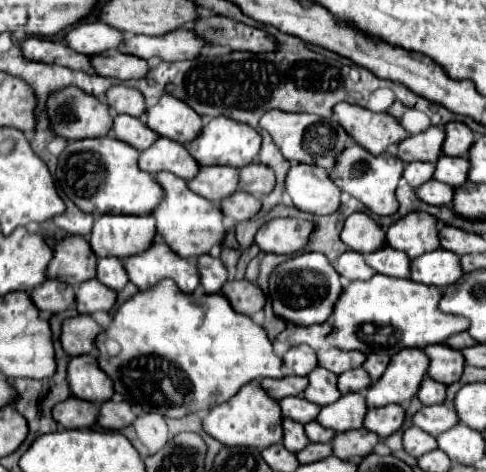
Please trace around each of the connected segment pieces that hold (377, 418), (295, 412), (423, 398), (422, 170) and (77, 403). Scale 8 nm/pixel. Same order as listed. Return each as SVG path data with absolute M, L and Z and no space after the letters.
M385 405L369 409L363 419L363 429L377 433L379 437L389 437L395 433L405 419L405 411L401 405Z
M285 397L279 401L279 407L281 407L283 417L289 417L289 419L303 423L303 425L313 421L321 411L319 405L303 399L303 397Z
M425 377L421 381L421 387L417 391L417 397L423 405L435 405L435 403L443 403L445 399L445 385L443 383L437 383L429 377Z
M407 163L405 171L403 171L403 179L415 189L419 185L423 185L427 179L433 177L433 171L435 171L435 165L433 163Z
M69 397L53 407L53 419L65 429L87 429L97 421L97 405L77 397Z

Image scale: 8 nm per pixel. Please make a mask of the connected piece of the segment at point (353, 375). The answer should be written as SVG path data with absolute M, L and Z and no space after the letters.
M357 367L357 369L351 369L351 371L345 371L339 375L337 379L337 387L341 393L353 393L353 391L365 391L369 387L371 379L369 375Z

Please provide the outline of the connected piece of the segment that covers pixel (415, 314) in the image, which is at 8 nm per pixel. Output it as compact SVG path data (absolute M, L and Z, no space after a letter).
M373 275L367 281L351 281L343 287L333 315L329 339L335 347L345 351L395 355L403 347L425 347L431 343L445 343L447 337L467 331L467 319L439 311L437 303L441 289L415 283L411 279L395 279L387 275Z

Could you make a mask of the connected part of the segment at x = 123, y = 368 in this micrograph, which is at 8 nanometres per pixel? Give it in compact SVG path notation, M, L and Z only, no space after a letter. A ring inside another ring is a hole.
M163 279L155 287L139 291L119 305L109 327L95 337L95 347L99 349L99 367L113 379L115 393L127 403L163 417L185 417L231 399L249 381L283 377L281 359L275 355L263 327L251 321L251 317L233 311L225 295L213 293L197 297L195 293L183 293L171 279ZM111 339L119 345L117 355L111 355L107 347Z

